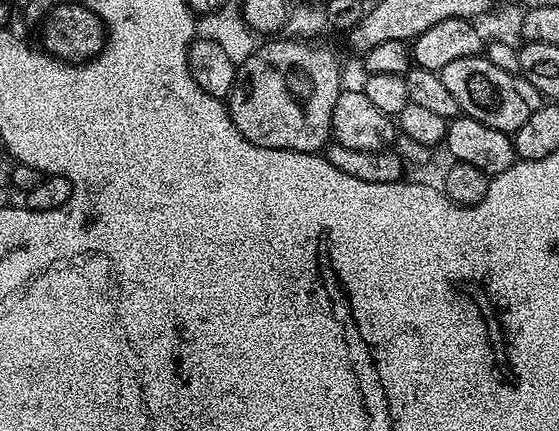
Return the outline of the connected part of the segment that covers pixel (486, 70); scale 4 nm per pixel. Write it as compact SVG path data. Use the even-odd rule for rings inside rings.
M486 56L455 60L441 69L439 75L457 101L460 113L466 118L487 124L487 128L515 131L543 102L541 93L529 81L516 73L497 68Z

